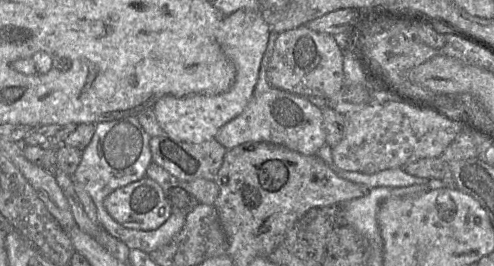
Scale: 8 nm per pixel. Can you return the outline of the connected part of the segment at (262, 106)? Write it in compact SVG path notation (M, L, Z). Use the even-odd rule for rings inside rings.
M273 87L259 96L253 95L243 112L218 130L215 139L227 150L248 142L265 142L286 147L303 155L315 155L326 144L321 109L303 96Z

